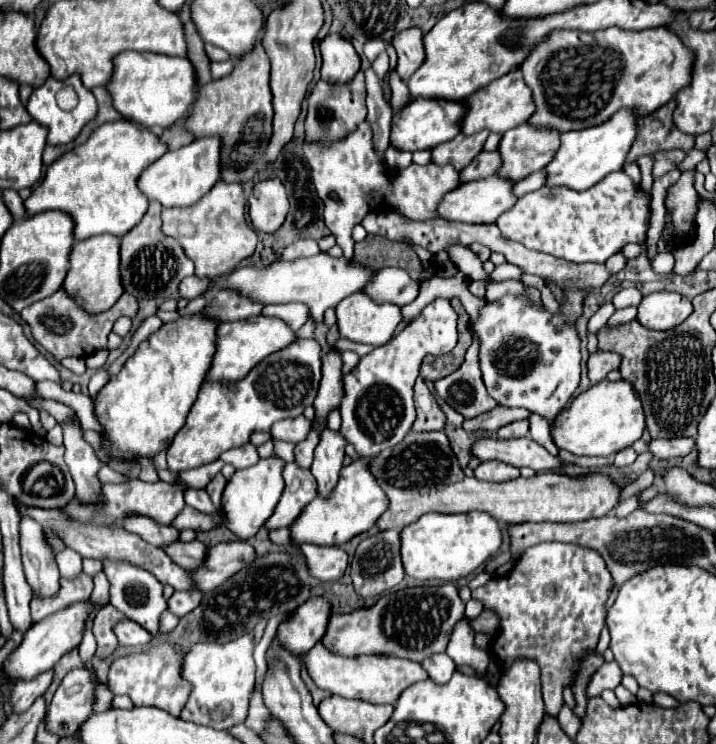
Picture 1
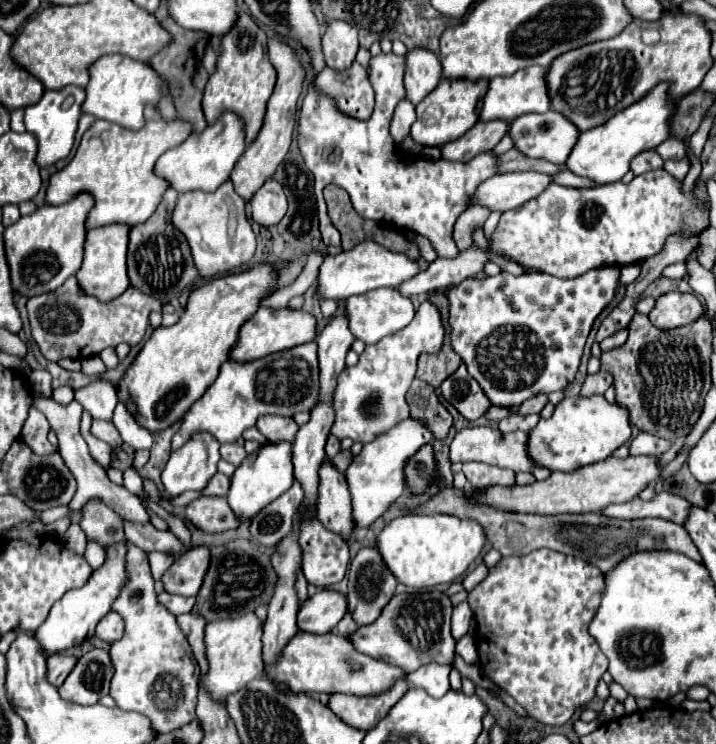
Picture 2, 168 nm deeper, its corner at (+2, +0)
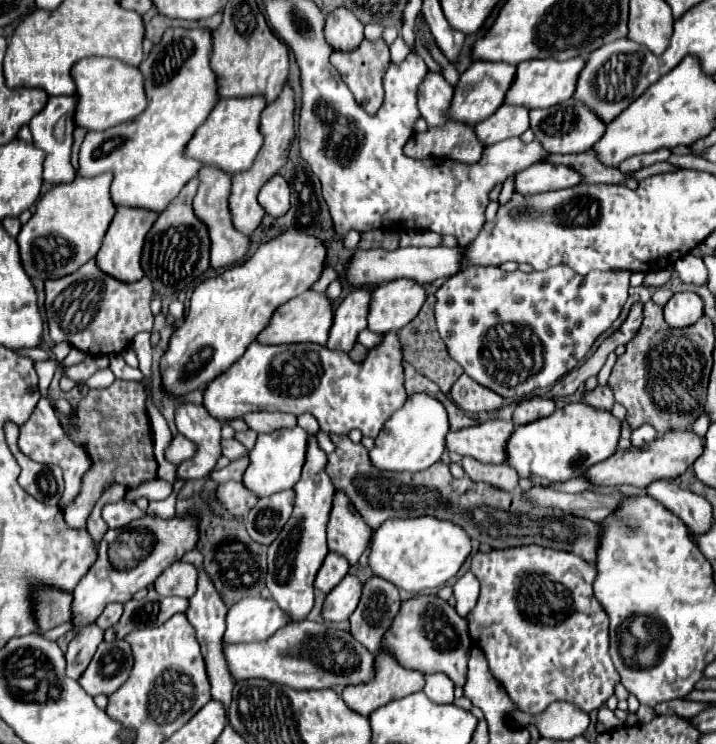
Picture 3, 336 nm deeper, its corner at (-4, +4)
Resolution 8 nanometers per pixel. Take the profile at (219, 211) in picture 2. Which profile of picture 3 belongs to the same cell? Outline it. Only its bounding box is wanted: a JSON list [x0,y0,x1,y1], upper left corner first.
[194,166,250,268]

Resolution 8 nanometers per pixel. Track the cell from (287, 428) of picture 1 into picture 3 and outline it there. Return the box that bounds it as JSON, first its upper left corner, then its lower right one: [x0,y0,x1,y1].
[244,412,296,434]

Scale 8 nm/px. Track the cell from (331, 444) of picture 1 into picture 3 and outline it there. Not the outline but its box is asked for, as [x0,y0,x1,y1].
[328,490,372,564]

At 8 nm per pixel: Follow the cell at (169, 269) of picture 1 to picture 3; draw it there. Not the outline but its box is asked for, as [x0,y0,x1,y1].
[142,178,210,296]

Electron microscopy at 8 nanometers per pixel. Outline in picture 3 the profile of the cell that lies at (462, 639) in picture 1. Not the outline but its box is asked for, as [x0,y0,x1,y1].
[454,572,478,616]

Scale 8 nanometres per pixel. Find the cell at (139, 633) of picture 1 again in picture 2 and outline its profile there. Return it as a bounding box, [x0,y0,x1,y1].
[96,612,124,642]

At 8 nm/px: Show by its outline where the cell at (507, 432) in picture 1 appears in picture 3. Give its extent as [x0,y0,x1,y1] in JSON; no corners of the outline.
[512,398,556,426]

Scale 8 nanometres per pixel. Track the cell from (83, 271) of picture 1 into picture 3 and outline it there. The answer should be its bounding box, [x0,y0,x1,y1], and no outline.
[96,210,158,284]

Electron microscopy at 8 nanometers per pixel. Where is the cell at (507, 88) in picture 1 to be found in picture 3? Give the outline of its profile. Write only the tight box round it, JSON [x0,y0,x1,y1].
[504,58,586,108]

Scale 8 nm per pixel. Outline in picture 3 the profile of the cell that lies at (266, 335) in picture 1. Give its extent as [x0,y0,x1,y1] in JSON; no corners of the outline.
[258,290,332,346]

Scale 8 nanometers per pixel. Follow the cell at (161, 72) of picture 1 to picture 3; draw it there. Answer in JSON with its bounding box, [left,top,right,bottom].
[74,56,146,130]

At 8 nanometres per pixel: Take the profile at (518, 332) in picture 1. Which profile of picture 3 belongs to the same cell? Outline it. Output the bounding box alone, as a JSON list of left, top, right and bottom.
[436,266,630,398]

